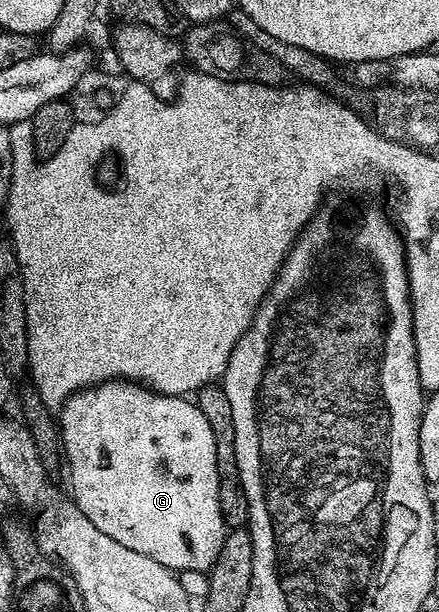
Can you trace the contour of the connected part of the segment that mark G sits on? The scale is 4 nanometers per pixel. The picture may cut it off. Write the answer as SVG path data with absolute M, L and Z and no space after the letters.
M109 381L86 387L83 391L75 391L64 402L58 415L60 415L60 439L64 442L64 455L68 458L68 471L72 474L70 497L76 503L76 508L86 517L90 517L94 529L102 529L106 537L126 545L126 549L134 549L134 553L142 553L158 561L158 565L166 565L166 569L171 571L177 573L186 569L211 571L214 561L218 561L218 553L222 553L226 528L218 497L218 461L214 449L214 432L210 429L210 421L202 417L195 402L191 398L179 395L160 395L147 386L131 381Z

